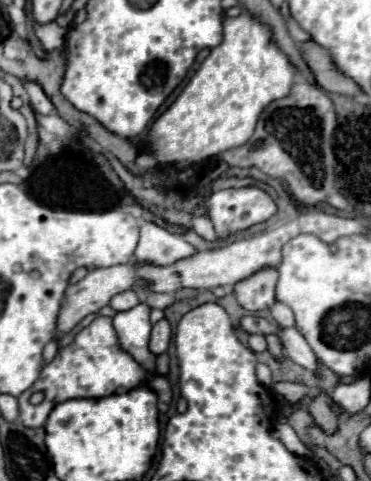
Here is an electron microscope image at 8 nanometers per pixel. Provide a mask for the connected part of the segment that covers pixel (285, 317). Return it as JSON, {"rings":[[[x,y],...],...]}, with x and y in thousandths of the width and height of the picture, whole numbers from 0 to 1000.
{"rings":[[[744,628],[733,640],[728,640],[728,653],[733,653],[733,661],[744,665],[744,674],[755,674],[755,678],[792,678],[792,653],[787,653],[787,644],[771,636],[771,632],[755,632],[755,628]]]}

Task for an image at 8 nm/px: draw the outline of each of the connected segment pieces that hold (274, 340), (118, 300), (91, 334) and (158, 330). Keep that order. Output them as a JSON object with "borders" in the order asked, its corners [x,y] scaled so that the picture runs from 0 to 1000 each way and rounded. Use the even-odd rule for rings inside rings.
{"borders":[[[[728,694],[728,699],[717,699],[717,707],[722,707],[722,732],[728,732],[744,748],[760,748],[760,744],[765,744],[765,736],[760,736],[755,703],[749,703],[749,699],[739,699],[739,694]]],[[[361,603],[323,607],[323,611],[313,611],[313,615],[296,624],[296,636],[302,636],[307,644],[318,644],[318,649],[350,644],[350,640],[361,640],[367,632],[377,632],[377,624],[372,624],[372,615],[367,615]]],[[[264,657],[221,682],[189,719],[167,723],[156,740],[124,757],[86,807],[75,807],[54,827],[49,827],[49,848],[54,848],[54,873],[75,890],[108,890],[124,881],[124,869],[135,852],[189,827],[280,827],[296,823],[318,811],[356,811],[372,807],[404,778],[377,765],[377,757],[340,736],[318,719],[318,703],[302,678],[302,661],[291,657]],[[92,815],[119,815],[119,832],[108,840],[81,840],[81,819]]],[[[437,661],[431,669],[415,674],[410,682],[410,699],[404,699],[404,728],[415,736],[437,736],[453,715],[458,715],[458,699],[464,699],[464,682],[458,682],[458,669],[447,661]]]]}

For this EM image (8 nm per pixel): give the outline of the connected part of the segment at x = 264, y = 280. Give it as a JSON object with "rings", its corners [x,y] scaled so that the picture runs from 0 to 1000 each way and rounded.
{"rings":[[[712,557],[685,574],[631,590],[631,615],[642,632],[674,649],[717,644],[744,628],[744,615],[739,615],[744,582],[749,582],[744,557]]]}

